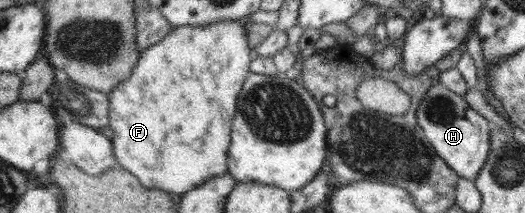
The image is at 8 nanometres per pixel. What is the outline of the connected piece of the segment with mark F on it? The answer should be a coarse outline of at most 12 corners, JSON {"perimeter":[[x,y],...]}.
{"perimeter":[[175,26],[107,94],[120,168],[181,194],[228,172],[252,59]]}

